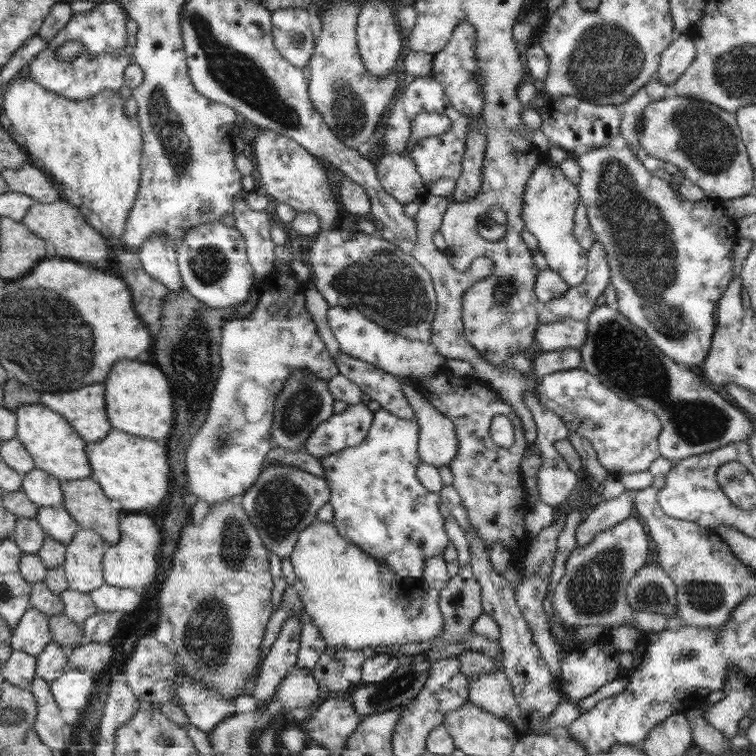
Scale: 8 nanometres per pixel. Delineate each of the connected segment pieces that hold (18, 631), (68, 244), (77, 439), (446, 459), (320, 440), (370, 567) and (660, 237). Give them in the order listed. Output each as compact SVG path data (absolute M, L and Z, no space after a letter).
M35 608L26 610L10 637L13 650L21 650L36 657L52 640L49 617Z
M62 199L53 203L33 202L21 223L25 224L28 230L31 230L36 236L47 241L53 255L76 261L82 265L84 262L96 264L98 260L106 258L108 252L106 237L86 221L87 219L82 216L78 207L70 205L66 199Z
M41 403L22 405L16 410L16 438L22 442L34 460L35 468L45 470L60 481L91 478L90 462L86 455L87 442L60 414L45 408Z
M395 377L402 380L404 395L414 410L416 423L420 428L419 461L436 467L448 466L458 454L456 427L448 417L440 415L440 412L426 401L414 383L404 377Z
M365 402L347 405L340 414L332 414L304 441L304 451L316 459L360 445L368 434L374 412Z
M316 521L305 530L300 531L298 540L296 541L292 554L289 557L294 568L294 574L296 574L293 587L298 593L298 598L303 602L304 610L312 619L313 625L316 626L320 631L322 638L330 646L335 646L342 650L356 650L366 647L376 647L380 644L390 646L390 644L432 642L443 631L444 619L439 607L438 599L440 593L438 589L433 589L432 587L427 586L422 578L414 579L398 577L397 574L395 574L395 572L385 564L385 562L376 562L373 556L360 550L360 547L356 546L351 540L348 540L347 537L340 536L340 533L336 531L334 524L330 522Z
M606 146L592 147L589 150L578 151L575 155L575 161L580 165L580 179L578 179L578 189L580 202L585 205L587 217L594 233L595 240L601 242L605 248L606 258L610 269L610 282L616 290L617 307L615 308L622 316L625 316L634 326L641 328L648 338L659 348L668 358L677 362L687 369L696 369L703 360L711 347L713 334L715 331L715 315L717 304L720 297L724 294L730 280L733 279L732 247L737 246L737 228L736 221L724 212L723 203L719 199L710 199L705 197L699 201L690 201L685 199L678 191L674 191L670 184L658 176L649 172L642 159L632 152L630 147L624 147L620 150Z

